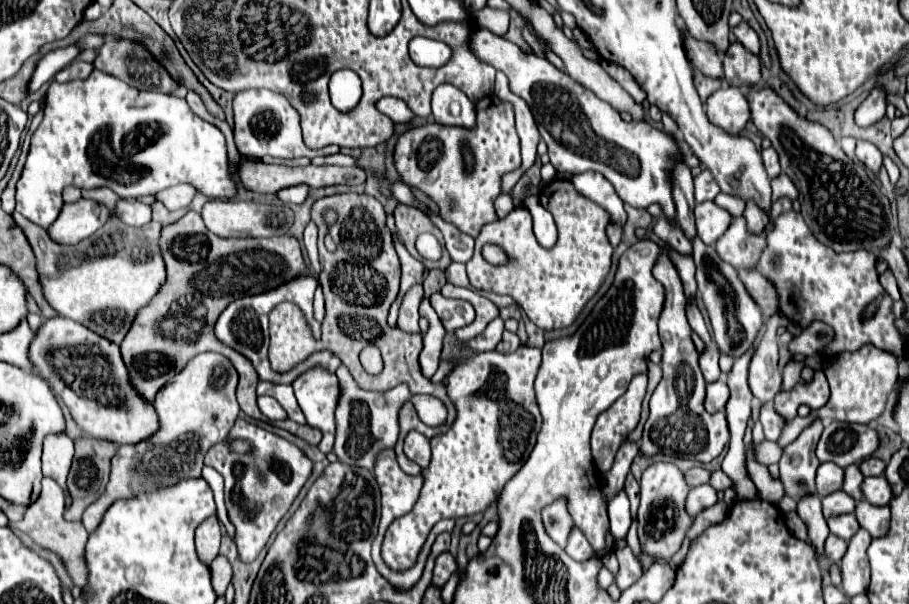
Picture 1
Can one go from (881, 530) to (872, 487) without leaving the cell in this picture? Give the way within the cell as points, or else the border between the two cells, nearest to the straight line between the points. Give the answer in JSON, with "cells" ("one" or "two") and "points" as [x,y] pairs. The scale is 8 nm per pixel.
{"cells":"two","points":[[863,499],[867,502],[870,502],[871,504],[874,504],[875,506],[889,505]]}

